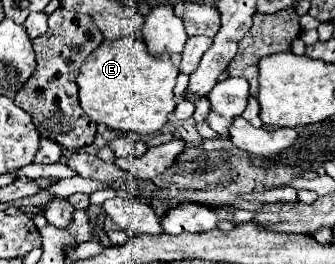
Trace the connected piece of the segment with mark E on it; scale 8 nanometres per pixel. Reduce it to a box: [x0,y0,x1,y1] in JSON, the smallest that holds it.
[76,36,178,134]

